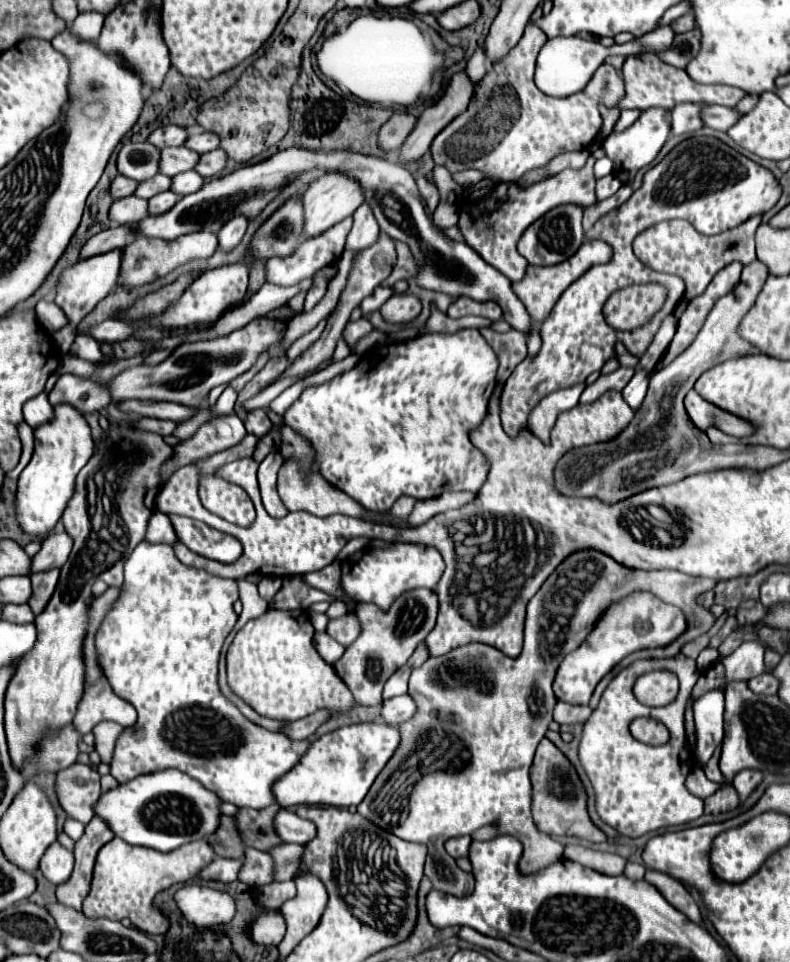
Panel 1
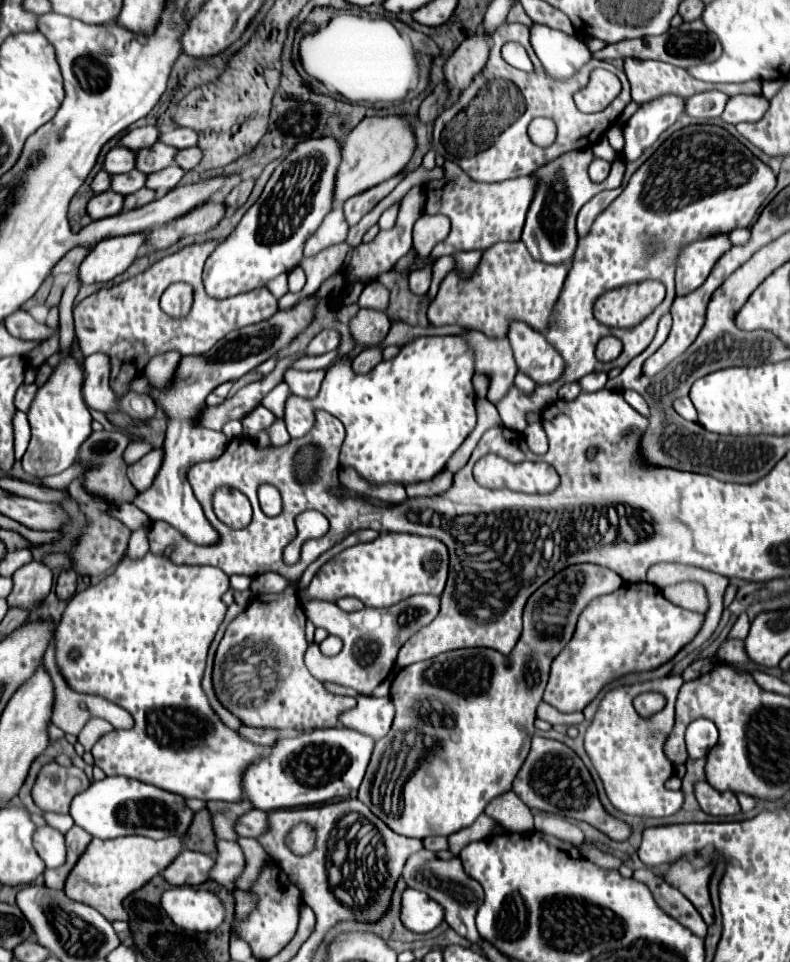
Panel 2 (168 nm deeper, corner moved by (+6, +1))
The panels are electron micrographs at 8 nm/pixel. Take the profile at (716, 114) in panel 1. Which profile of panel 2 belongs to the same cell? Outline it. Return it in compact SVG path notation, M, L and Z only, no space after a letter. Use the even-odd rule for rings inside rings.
M738 95L730 97L726 103L724 113L720 115L726 123L742 123L742 121L756 121L768 109L768 101L760 95Z

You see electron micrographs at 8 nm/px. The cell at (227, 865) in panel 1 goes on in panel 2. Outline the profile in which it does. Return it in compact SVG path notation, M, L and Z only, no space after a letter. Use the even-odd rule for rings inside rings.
M184 849L172 867L164 871L164 879L170 885L200 885L210 879L210 869L214 867L214 857Z

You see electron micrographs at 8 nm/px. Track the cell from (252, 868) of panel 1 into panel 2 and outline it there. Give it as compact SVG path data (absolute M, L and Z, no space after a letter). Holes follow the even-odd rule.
M218 841L216 867L212 869L210 879L224 885L228 891L234 891L236 881L238 881L240 873L244 871L244 865L246 865L246 859L236 841Z

